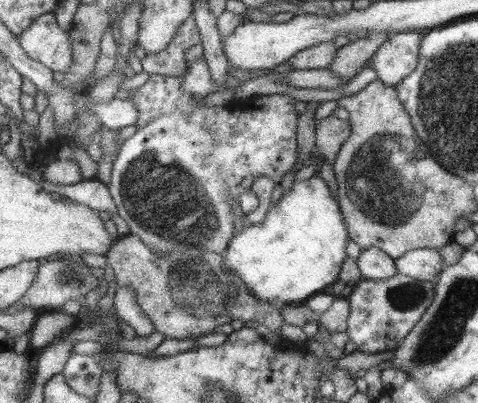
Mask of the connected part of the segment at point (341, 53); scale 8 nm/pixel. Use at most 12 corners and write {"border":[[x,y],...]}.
{"border":[[370,33],[336,48],[326,70],[342,84],[368,65],[389,35]]}

